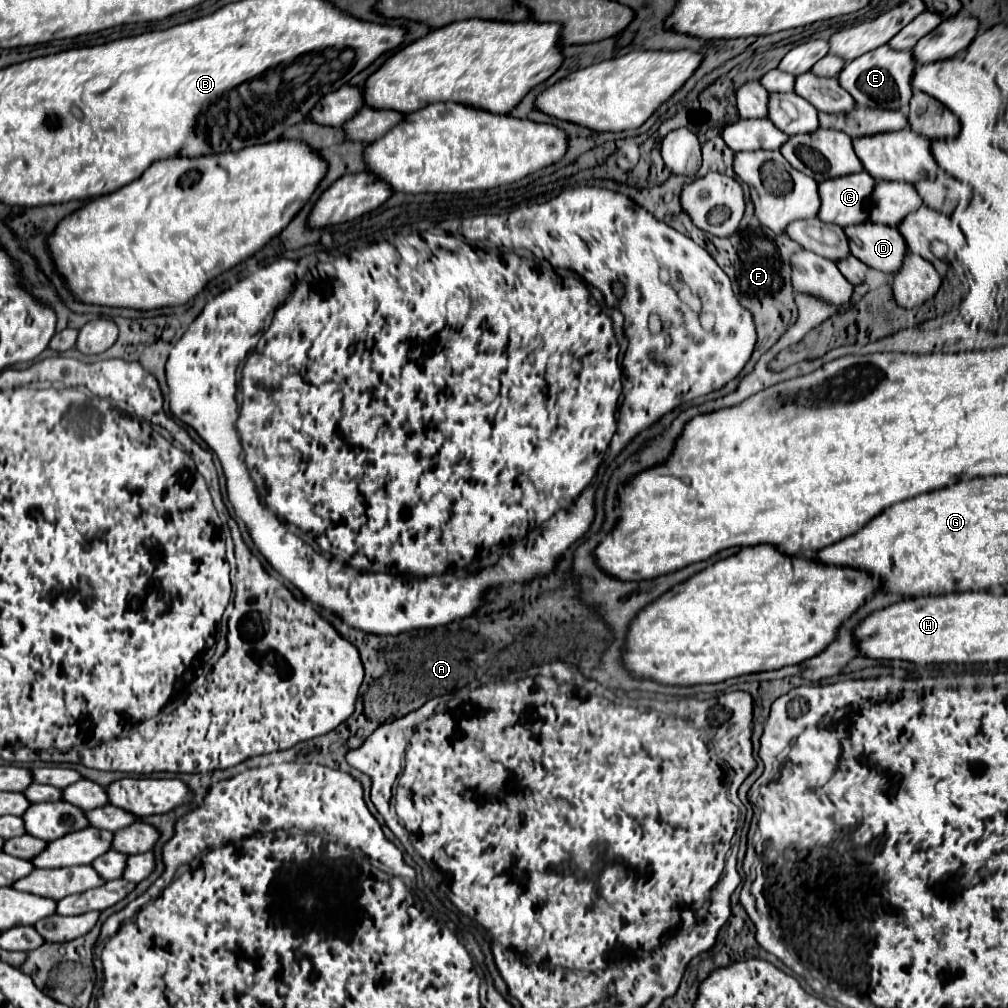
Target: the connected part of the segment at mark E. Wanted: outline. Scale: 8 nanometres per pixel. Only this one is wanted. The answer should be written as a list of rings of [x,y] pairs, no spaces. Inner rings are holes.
[[[882,45],[848,63],[838,75],[838,81],[854,97],[858,107],[880,107],[880,109],[896,109],[906,113],[912,95],[910,87],[912,73],[914,73],[912,51],[896,51],[890,45]]]

